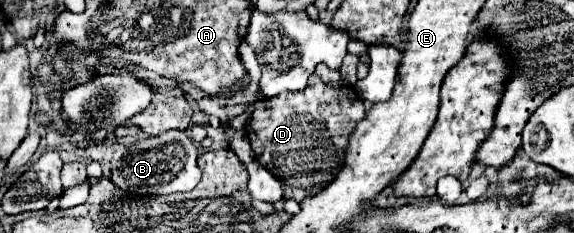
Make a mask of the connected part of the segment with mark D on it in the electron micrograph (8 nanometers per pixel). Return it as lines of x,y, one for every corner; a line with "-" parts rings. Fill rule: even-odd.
318,75
308,79
304,91
284,91
276,97
260,97
246,133
256,161
282,181
284,199
302,201
318,193
340,171
348,137
364,117
364,103
350,85
328,87

